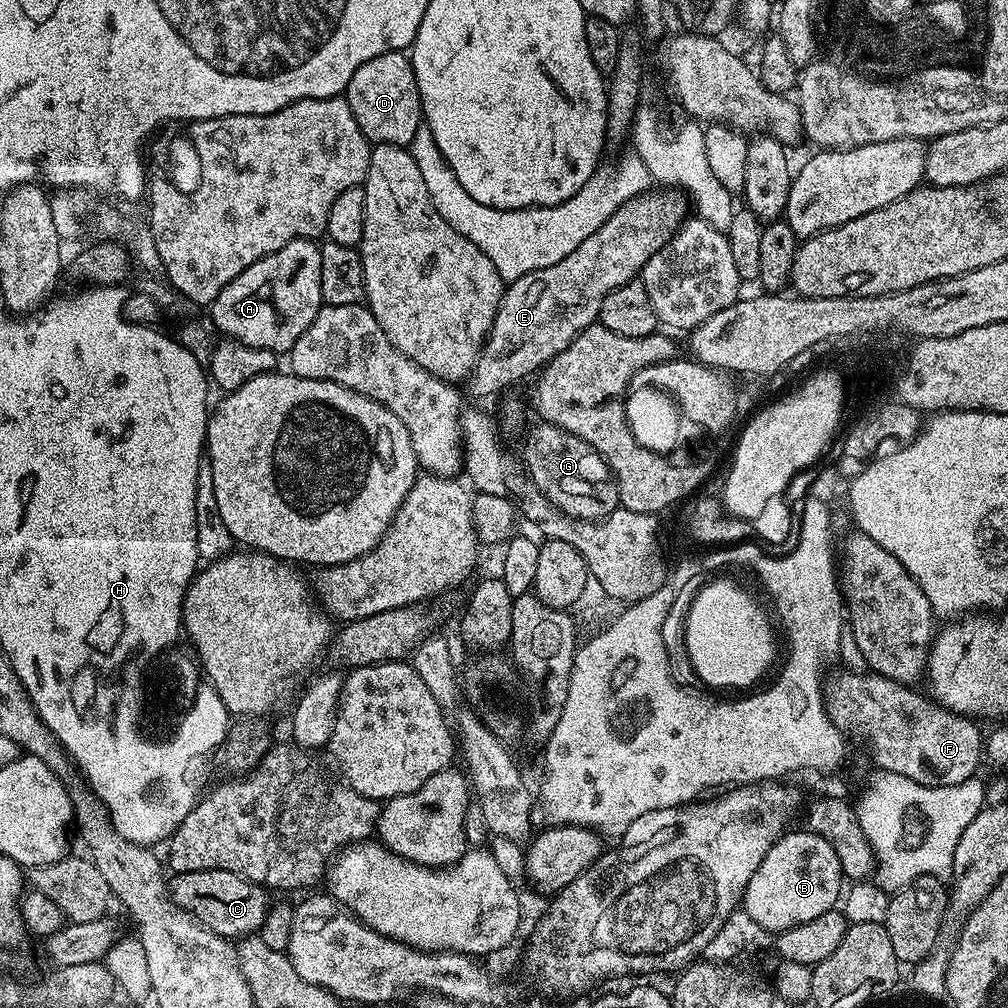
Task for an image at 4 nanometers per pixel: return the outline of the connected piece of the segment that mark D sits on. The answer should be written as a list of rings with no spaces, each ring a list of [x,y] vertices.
[[[403,51],[378,54],[370,62],[362,62],[354,70],[346,89],[346,99],[354,114],[354,122],[373,145],[411,145],[414,134],[422,126],[418,82],[414,78],[411,59]]]

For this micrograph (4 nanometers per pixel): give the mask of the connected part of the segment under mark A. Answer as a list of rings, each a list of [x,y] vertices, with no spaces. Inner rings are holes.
[[[315,239],[291,240],[286,242],[286,246],[282,246],[282,250],[263,256],[261,260],[242,270],[242,274],[238,274],[238,278],[234,278],[234,282],[230,282],[210,305],[210,320],[219,331],[220,328],[224,331],[221,333],[227,339],[237,340],[251,348],[288,354],[291,353],[294,342],[298,342],[298,338],[306,334],[310,322],[314,322],[323,304],[320,244]]]

